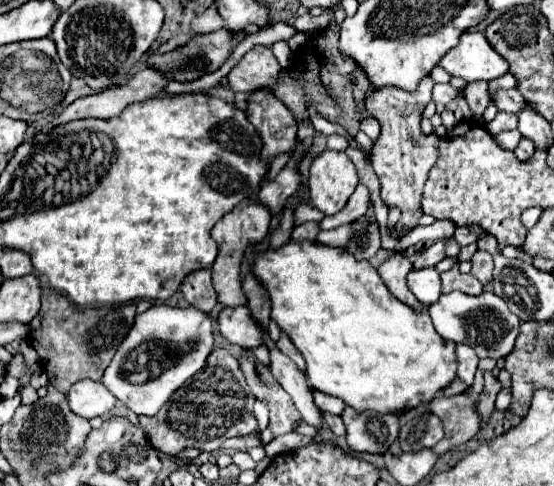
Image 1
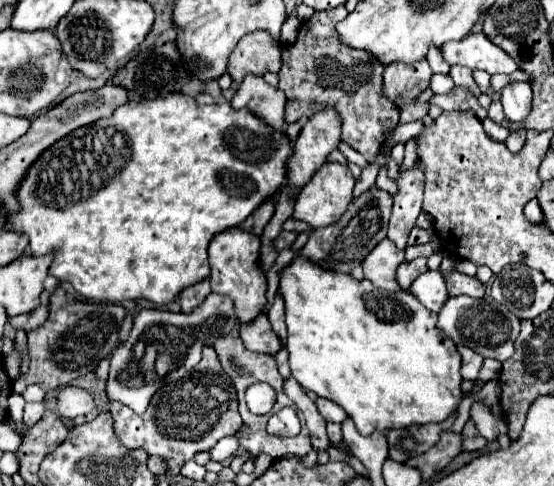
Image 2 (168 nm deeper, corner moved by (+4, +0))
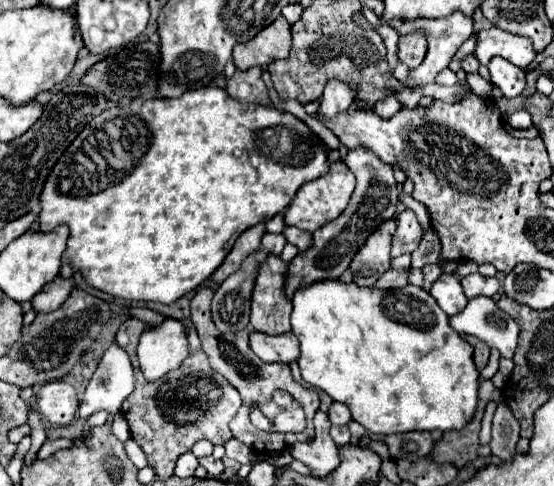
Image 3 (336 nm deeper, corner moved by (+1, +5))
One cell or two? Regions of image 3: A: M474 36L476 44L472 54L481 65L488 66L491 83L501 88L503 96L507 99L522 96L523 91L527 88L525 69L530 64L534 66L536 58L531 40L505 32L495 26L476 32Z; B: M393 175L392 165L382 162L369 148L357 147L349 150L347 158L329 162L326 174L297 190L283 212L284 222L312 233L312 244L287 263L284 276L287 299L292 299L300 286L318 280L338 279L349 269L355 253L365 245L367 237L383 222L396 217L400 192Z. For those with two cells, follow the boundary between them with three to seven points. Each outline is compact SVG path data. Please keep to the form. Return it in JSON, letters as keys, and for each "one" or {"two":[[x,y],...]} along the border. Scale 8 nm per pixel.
{"A":{"two":[[488,65],[496,55],[499,55],[511,64],[524,70]]},"B":{"two":[[344,159],[344,163],[355,179],[348,202],[337,216],[326,221],[311,232]]}}

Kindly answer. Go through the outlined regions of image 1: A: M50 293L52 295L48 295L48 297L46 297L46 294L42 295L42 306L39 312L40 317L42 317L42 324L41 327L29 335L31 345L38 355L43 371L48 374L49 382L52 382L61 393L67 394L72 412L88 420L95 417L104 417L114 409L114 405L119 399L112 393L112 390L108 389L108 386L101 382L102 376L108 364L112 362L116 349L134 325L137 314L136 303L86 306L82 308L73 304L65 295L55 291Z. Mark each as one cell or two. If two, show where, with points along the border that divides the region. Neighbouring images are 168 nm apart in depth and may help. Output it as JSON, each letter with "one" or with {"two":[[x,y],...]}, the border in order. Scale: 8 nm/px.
{"A":{"two":[[100,381],[91,378],[81,378],[67,393]]}}

